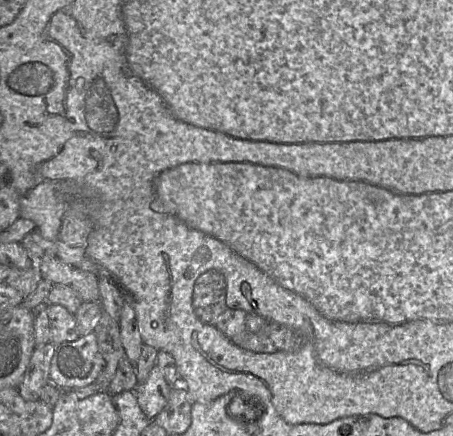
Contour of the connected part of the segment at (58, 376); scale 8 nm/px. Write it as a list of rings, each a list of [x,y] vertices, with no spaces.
[[[95,334],[55,345],[50,363],[50,381],[61,390],[83,388],[95,383],[104,367]]]

